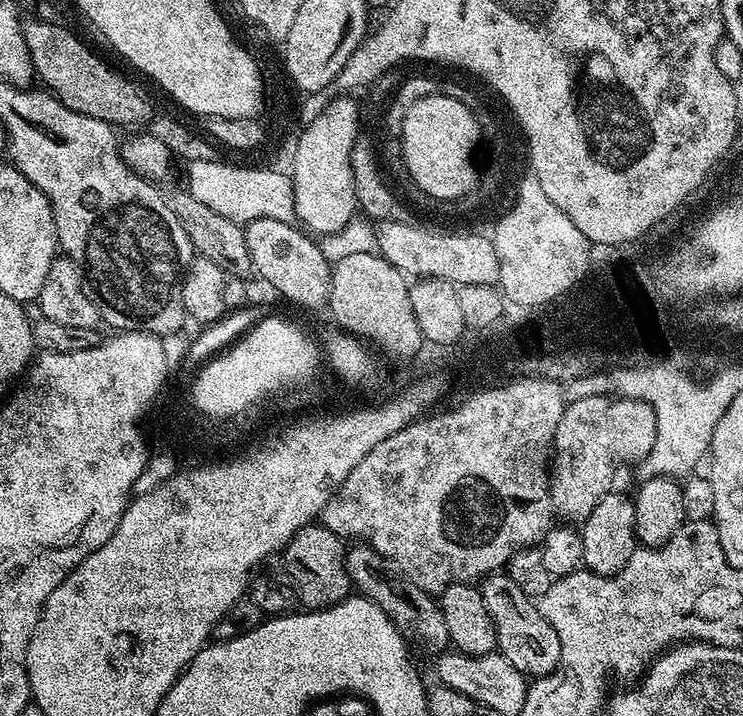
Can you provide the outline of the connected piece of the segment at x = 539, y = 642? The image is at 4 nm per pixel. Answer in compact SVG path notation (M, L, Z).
M489 574L478 584L482 606L486 608L492 623L493 634L496 636L495 647L500 655L505 656L510 666L522 674L528 675L529 672L532 678L542 677L549 667L548 656L544 653L544 635L547 637L550 631L539 613L523 604L524 596L519 588L506 574Z

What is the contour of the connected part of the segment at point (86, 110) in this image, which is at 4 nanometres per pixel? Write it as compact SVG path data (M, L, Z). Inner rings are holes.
M32 18L23 25L26 50L30 52L32 71L37 81L41 80L43 87L56 99L61 100L67 108L78 114L86 114L90 118L98 118L113 126L119 124L140 124L147 121L148 104L140 97L140 92L124 76L119 76L112 68L107 68L70 29L63 23L51 24L50 21Z

